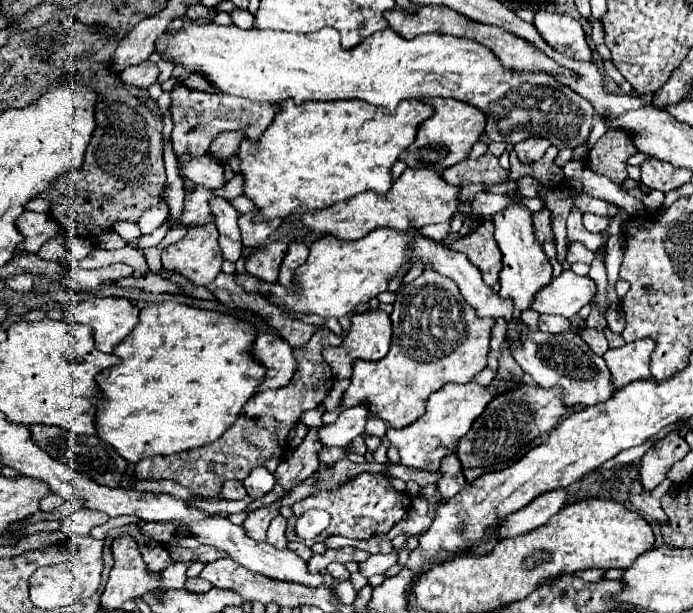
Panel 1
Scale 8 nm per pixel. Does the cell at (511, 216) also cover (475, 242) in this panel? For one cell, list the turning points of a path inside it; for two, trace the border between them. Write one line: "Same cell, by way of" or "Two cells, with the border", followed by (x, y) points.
Two cells, with the border (491, 217), (492, 225), (494, 225), (494, 237), (497, 241), (497, 246), (499, 247), (500, 253), (502, 254), (502, 268), (499, 272), (499, 283)

